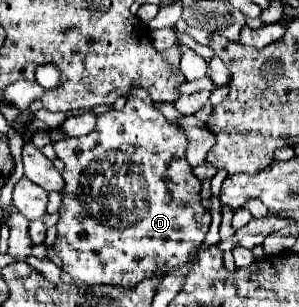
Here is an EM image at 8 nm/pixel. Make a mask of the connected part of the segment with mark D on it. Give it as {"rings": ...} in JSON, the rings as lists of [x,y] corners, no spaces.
{"rings":[[[140,86],[130,90],[124,110],[100,114],[98,124],[90,134],[56,144],[56,154],[64,162],[62,178],[66,188],[62,192],[54,252],[62,258],[62,268],[74,282],[130,288],[144,278],[154,276],[158,270],[166,274],[168,270],[182,266],[190,252],[202,244],[210,228],[210,210],[202,206],[200,180],[192,174],[186,160],[186,148],[186,136],[176,124],[164,118],[150,94]]]}

